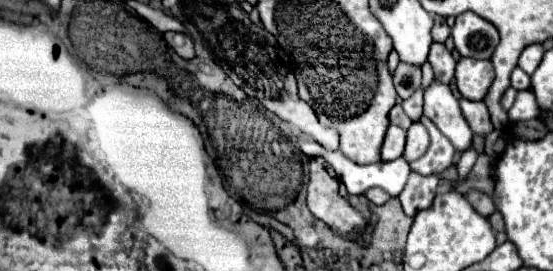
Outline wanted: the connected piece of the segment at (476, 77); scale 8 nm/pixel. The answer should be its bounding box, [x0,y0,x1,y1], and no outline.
[455,58,495,102]

